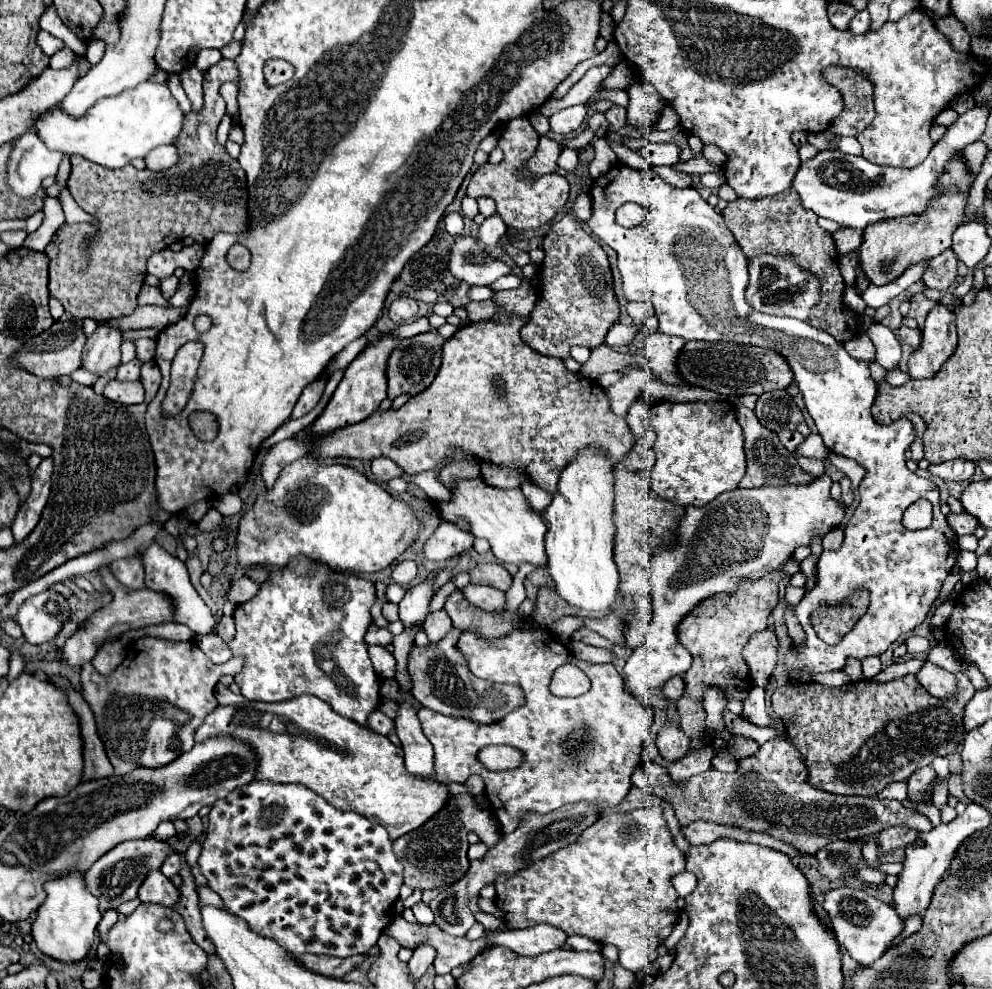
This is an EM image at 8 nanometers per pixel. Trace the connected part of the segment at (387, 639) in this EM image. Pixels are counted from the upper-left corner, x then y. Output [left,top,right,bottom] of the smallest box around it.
[366,624,394,646]

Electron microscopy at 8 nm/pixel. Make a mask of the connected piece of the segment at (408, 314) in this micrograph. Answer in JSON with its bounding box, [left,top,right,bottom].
[388,296,418,324]

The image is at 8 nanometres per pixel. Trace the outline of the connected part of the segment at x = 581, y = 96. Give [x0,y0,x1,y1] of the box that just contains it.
[542,65,612,116]

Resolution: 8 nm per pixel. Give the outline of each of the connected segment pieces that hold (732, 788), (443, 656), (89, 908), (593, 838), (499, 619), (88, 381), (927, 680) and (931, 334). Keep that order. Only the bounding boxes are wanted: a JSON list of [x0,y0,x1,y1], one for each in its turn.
[[632,740,912,854],[408,630,524,724],[32,870,102,962],[496,806,684,972],[444,590,522,640],[70,368,98,386],[916,662,956,700],[908,304,958,378]]

